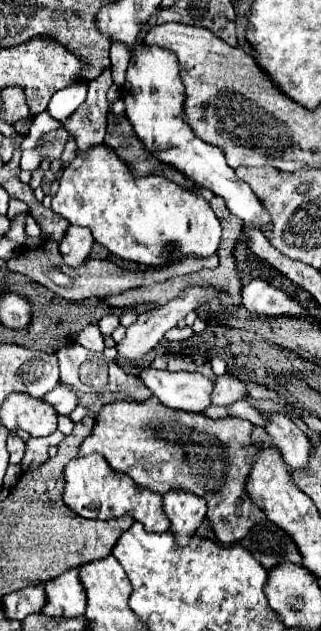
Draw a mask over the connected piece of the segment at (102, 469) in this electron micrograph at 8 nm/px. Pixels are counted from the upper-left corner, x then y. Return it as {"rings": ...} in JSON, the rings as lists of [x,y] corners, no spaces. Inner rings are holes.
{"rings":[[[99,455],[75,457],[65,465],[63,501],[71,511],[87,519],[113,519],[121,515],[131,515],[135,517],[135,521],[143,523],[147,531],[155,531],[155,533],[169,531],[169,521],[167,515],[163,513],[161,495],[151,489],[139,487],[131,477],[117,473]]]}

